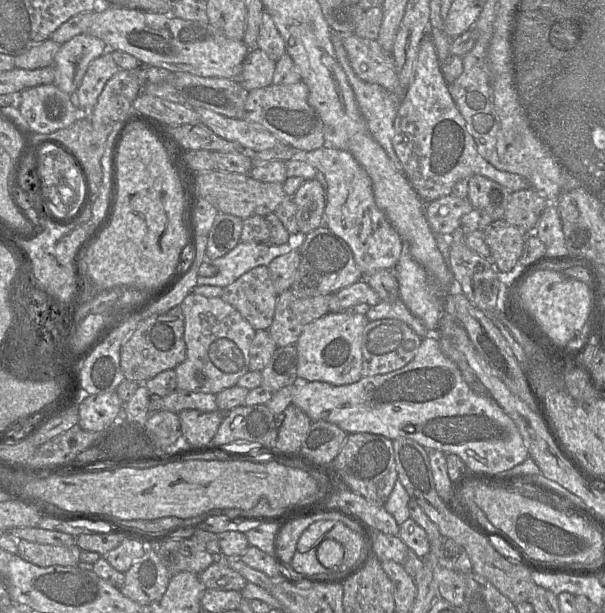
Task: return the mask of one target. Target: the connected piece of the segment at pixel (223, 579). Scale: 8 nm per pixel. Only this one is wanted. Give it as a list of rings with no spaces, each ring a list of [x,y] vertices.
[[[218,557],[216,561],[199,574],[200,581],[206,589],[242,591],[248,581],[233,570],[224,560]]]

